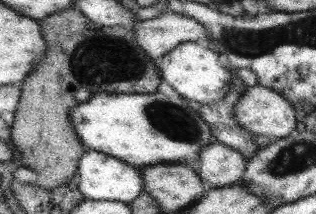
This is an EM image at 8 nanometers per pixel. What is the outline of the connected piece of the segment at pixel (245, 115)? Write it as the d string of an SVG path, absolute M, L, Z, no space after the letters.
M255 84L249 86L242 93L234 106L233 118L235 122L255 135L273 135L275 139L281 139L291 135L295 131L297 119L295 119L295 109L289 104L287 98L281 96L277 90L269 89L267 86Z

